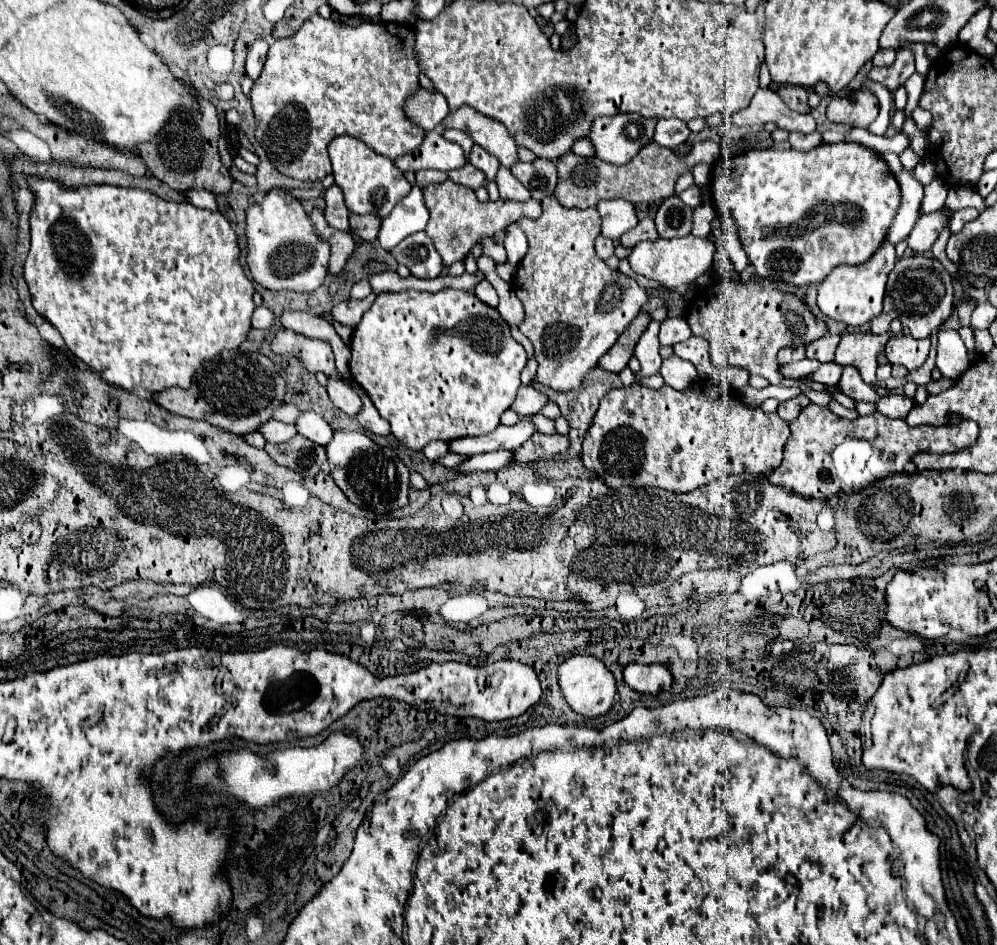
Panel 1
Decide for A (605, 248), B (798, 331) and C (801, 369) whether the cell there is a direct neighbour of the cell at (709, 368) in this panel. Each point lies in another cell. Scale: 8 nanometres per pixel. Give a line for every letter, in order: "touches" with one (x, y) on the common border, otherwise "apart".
A: apart
B: touches (709, 350)
C: apart

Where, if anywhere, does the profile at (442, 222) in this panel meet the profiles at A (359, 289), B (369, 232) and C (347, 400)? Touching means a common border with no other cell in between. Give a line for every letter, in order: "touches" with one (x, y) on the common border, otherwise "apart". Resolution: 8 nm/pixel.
A: apart
B: apart
C: apart

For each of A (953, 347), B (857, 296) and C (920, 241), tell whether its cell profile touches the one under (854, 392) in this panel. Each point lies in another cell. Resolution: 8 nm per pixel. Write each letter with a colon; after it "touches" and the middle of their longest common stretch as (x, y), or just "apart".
A: apart
B: apart
C: apart

